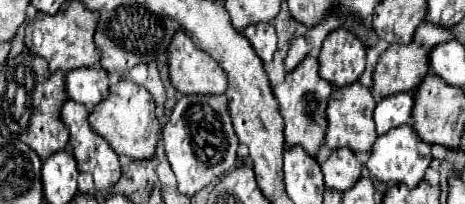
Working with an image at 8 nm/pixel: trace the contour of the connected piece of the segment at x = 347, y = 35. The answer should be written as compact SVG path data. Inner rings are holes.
M346 27L334 29L318 55L320 77L338 87L358 81L366 69L366 45Z

